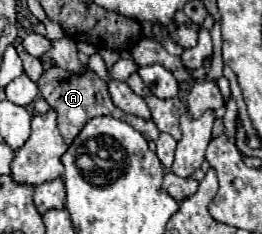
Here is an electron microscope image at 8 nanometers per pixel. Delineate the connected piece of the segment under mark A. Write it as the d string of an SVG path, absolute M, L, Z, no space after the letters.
M52 65L50 69L44 71L44 75L38 81L40 93L46 99L46 103L58 113L58 127L60 133L64 137L64 141L70 145L74 141L74 137L80 133L82 125L92 119L92 117L100 117L100 115L112 115L116 119L126 121L126 113L122 113L110 99L108 93L108 83L102 81L94 71L86 69L82 75L74 75L70 71L64 71L58 65Z

